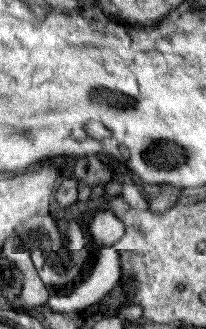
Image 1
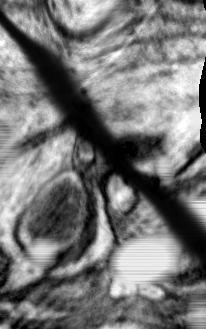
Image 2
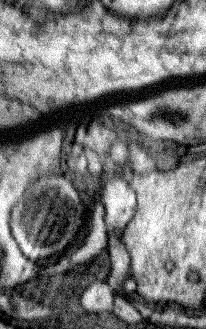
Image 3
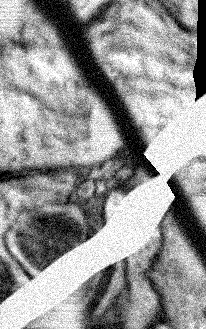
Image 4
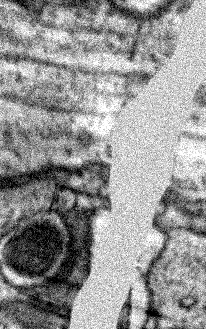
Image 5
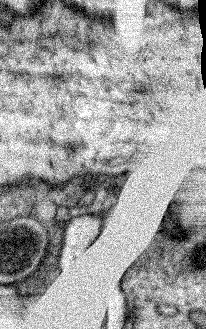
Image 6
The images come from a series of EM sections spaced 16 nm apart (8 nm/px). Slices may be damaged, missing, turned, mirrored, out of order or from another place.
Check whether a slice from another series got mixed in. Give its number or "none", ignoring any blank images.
none

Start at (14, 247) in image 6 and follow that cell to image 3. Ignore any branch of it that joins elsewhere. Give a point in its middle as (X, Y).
(48, 220)

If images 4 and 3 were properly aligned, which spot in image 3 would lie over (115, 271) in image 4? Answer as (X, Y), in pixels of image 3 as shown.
(96, 229)

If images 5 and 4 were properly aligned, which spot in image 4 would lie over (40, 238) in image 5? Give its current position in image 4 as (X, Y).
(56, 230)

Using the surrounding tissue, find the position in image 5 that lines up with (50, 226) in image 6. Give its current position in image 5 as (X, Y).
(72, 219)

